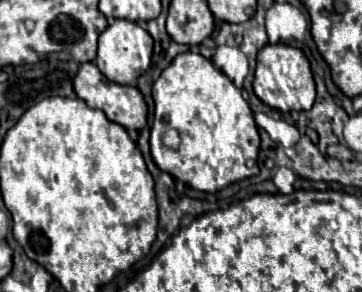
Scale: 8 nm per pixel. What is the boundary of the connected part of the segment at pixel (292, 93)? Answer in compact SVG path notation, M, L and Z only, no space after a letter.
M267 44L257 54L255 80L253 90L257 98L281 112L291 110L309 110L315 102L315 82L311 74L311 66L303 50L287 46L287 44Z

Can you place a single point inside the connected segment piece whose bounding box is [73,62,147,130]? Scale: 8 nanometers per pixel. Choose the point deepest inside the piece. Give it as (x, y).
(125, 105)

